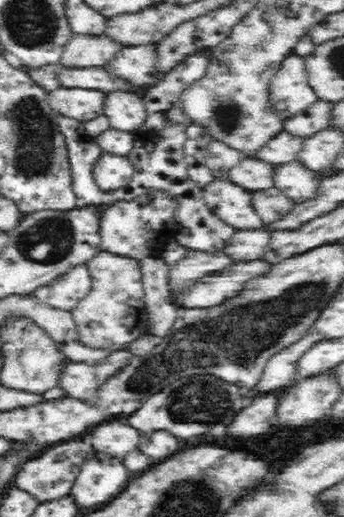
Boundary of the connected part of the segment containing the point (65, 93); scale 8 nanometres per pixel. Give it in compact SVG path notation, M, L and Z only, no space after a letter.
M59 88L47 93L47 101L56 112L83 123L105 114L107 94L93 89Z

